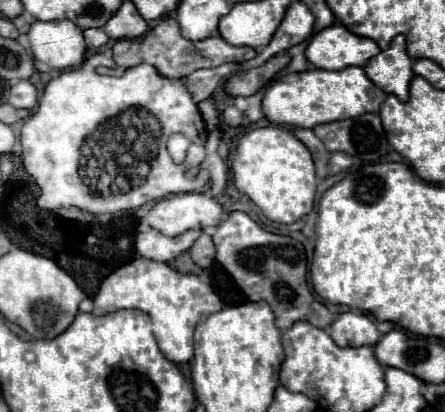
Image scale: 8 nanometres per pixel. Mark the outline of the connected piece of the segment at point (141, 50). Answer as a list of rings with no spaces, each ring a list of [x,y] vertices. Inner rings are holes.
[[[167,16],[163,18],[147,36],[143,36],[141,40],[117,40],[113,44],[113,60],[121,70],[127,70],[131,66],[137,64],[151,64],[155,66],[155,70],[165,76],[165,78],[183,78],[189,72],[195,72],[199,68],[215,68],[221,66],[225,62],[243,62],[243,60],[253,60],[257,56],[257,52],[253,48],[237,48],[227,44],[221,36],[211,36],[207,40],[201,42],[191,42],[187,38],[181,36],[179,32],[179,24],[175,18]]]

